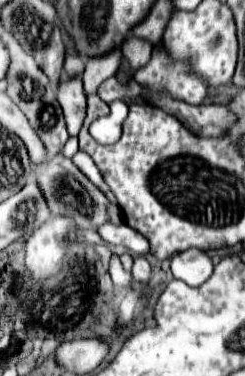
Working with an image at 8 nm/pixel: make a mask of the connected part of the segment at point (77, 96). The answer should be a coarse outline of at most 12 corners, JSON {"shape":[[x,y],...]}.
{"shape":[[63,77],[57,101],[69,135],[77,137],[87,109],[81,77]]}

